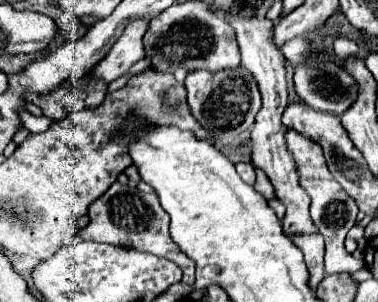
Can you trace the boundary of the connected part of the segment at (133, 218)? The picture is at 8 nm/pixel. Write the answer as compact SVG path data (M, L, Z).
M115 181L95 203L91 203L89 223L79 231L79 235L85 241L119 245L125 249L145 251L145 253L151 253L157 257L171 259L177 267L181 267L183 283L187 283L187 285L195 283L193 261L189 261L189 257L181 255L181 251L177 251L177 247L173 247L173 243L169 239L169 215L165 215L155 193L141 193L135 187L121 185Z

